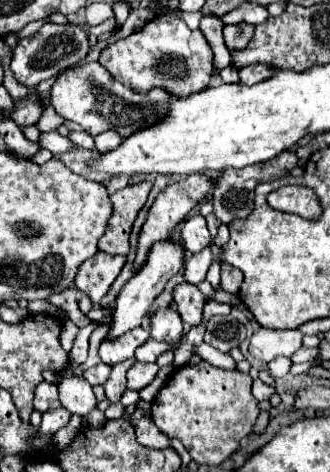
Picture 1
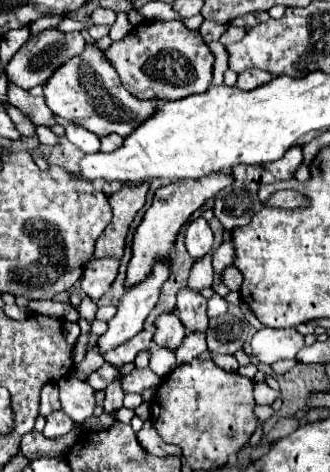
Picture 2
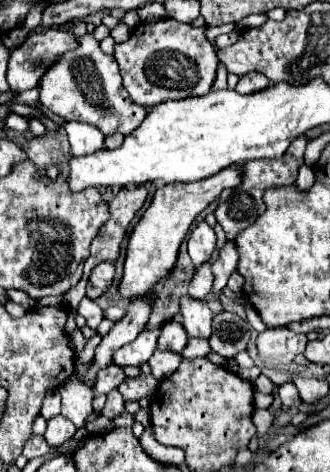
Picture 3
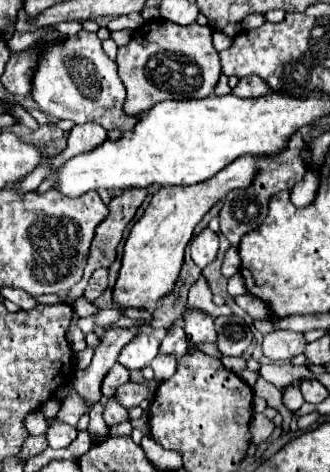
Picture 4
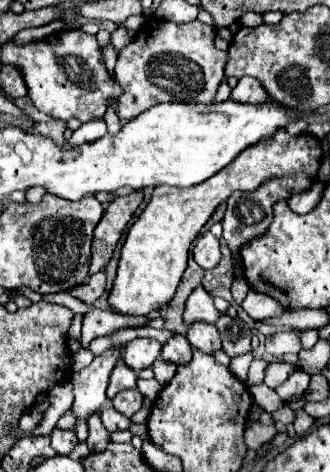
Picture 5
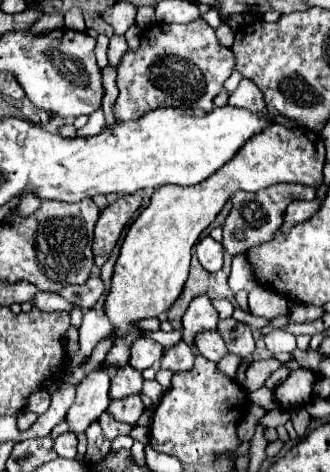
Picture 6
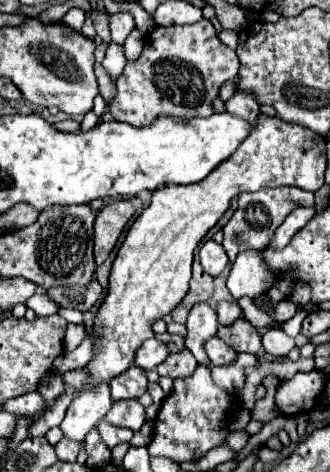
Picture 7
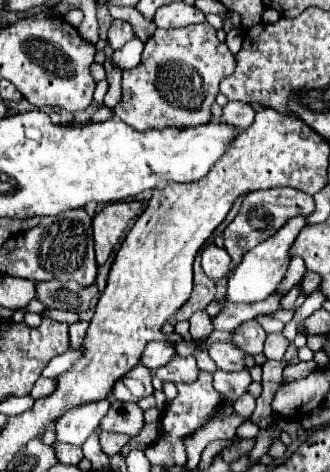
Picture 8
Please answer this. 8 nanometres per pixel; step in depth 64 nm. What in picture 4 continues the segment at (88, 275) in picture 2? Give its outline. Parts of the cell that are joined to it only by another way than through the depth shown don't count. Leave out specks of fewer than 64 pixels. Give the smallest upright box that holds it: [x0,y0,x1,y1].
[84,268,108,302]

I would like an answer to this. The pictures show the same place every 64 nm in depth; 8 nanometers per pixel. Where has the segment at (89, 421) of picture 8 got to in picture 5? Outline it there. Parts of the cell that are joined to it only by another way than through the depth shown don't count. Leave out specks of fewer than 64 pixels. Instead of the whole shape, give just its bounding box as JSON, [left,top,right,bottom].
[72,346,122,418]

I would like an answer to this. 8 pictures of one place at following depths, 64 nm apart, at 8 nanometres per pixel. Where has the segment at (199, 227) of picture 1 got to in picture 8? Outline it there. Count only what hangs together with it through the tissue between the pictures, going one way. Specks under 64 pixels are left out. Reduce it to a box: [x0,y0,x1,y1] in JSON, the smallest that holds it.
[202,242,230,280]

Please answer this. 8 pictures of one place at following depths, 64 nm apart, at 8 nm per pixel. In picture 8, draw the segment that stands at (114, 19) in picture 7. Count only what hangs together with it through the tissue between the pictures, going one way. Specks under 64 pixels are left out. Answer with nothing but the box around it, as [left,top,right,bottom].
[108,20,134,50]

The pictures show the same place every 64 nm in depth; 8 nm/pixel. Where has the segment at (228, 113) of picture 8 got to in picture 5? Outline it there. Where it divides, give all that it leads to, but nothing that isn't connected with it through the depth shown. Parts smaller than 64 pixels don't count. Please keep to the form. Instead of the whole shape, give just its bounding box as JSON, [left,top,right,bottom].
[230,76,268,104]

